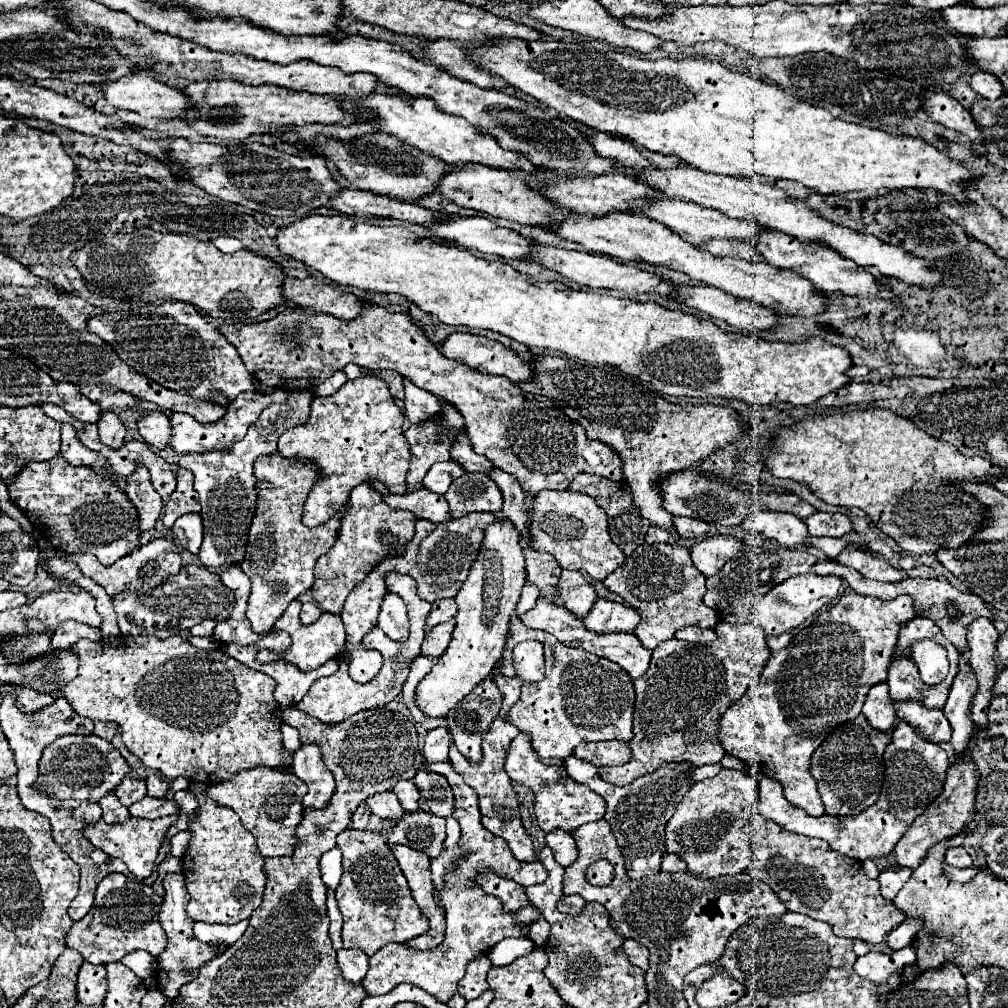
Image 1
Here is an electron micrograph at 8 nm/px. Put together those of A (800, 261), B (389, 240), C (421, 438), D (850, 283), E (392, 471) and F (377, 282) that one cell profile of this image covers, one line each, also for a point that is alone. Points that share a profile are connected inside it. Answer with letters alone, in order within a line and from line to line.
A D
B F
C
E

